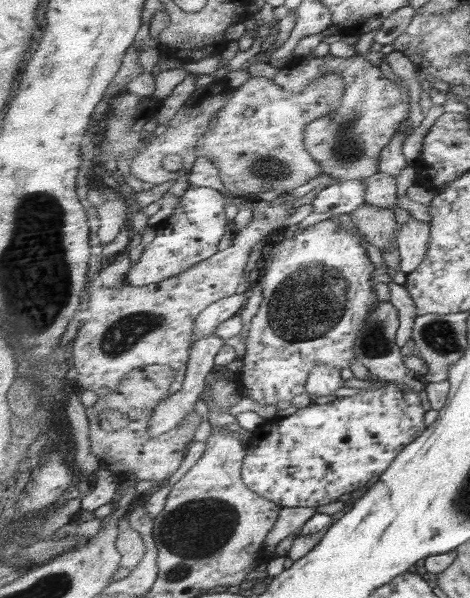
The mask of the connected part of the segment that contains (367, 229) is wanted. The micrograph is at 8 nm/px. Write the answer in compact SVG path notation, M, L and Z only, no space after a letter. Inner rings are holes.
M364 204L351 213L360 233L370 244L383 253L388 247L398 245L398 233L401 225L395 221L391 208ZM397 237L397 242L396 242Z

